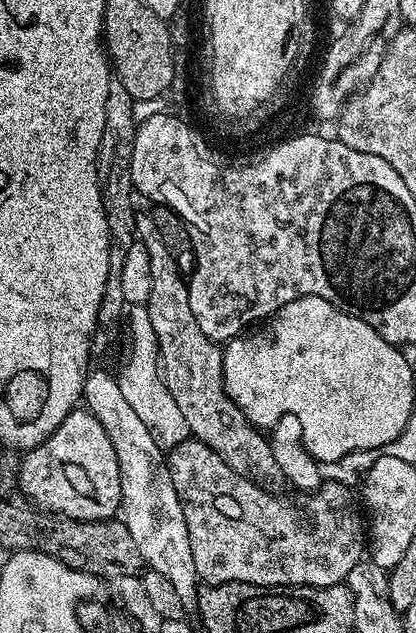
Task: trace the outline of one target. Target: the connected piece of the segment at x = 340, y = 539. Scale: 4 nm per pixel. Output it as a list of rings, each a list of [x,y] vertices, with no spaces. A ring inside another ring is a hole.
[[[193,438],[180,442],[174,448],[169,449],[168,463],[170,473],[172,474],[172,486],[176,486],[176,494],[182,503],[184,510],[184,522],[188,526],[188,538],[192,542],[192,558],[196,561],[196,574],[199,581],[203,585],[213,586],[216,584],[259,584],[265,588],[276,588],[279,586],[312,586],[313,588],[327,588],[328,586],[336,586],[343,583],[348,578],[348,574],[352,570],[352,566],[356,566],[364,559],[364,549],[368,543],[368,532],[364,527],[364,516],[360,511],[358,513],[358,504],[354,501],[354,496],[349,487],[345,484],[338,484],[335,480],[327,480],[322,487],[317,489],[309,497],[310,500],[310,520],[314,525],[311,528],[305,528],[302,520],[298,517],[298,512],[294,508],[289,508],[284,501],[278,496],[269,496],[267,489],[261,484],[254,483],[248,476],[237,473],[232,470],[232,466],[228,466],[228,462],[224,462],[224,458],[220,458],[220,454],[216,454],[216,450],[209,448],[204,442]]]

